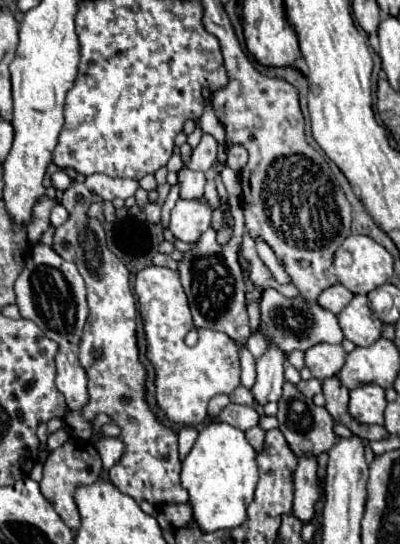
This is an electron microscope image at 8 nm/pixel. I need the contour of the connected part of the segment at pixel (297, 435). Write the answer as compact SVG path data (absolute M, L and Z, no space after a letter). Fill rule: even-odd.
M285 383L283 385L283 397L279 399L279 429L285 435L291 451L299 457L299 455L315 455L319 457L321 453L327 453L331 449L331 443L335 443L335 439L339 439L339 435L333 431L335 419L331 417L331 413L325 407L317 407L313 401L305 399L303 393L297 391L295 385Z

